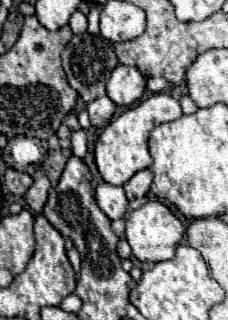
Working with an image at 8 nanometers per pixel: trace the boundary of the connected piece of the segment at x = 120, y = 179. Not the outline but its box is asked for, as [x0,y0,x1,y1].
[95,93,181,199]

